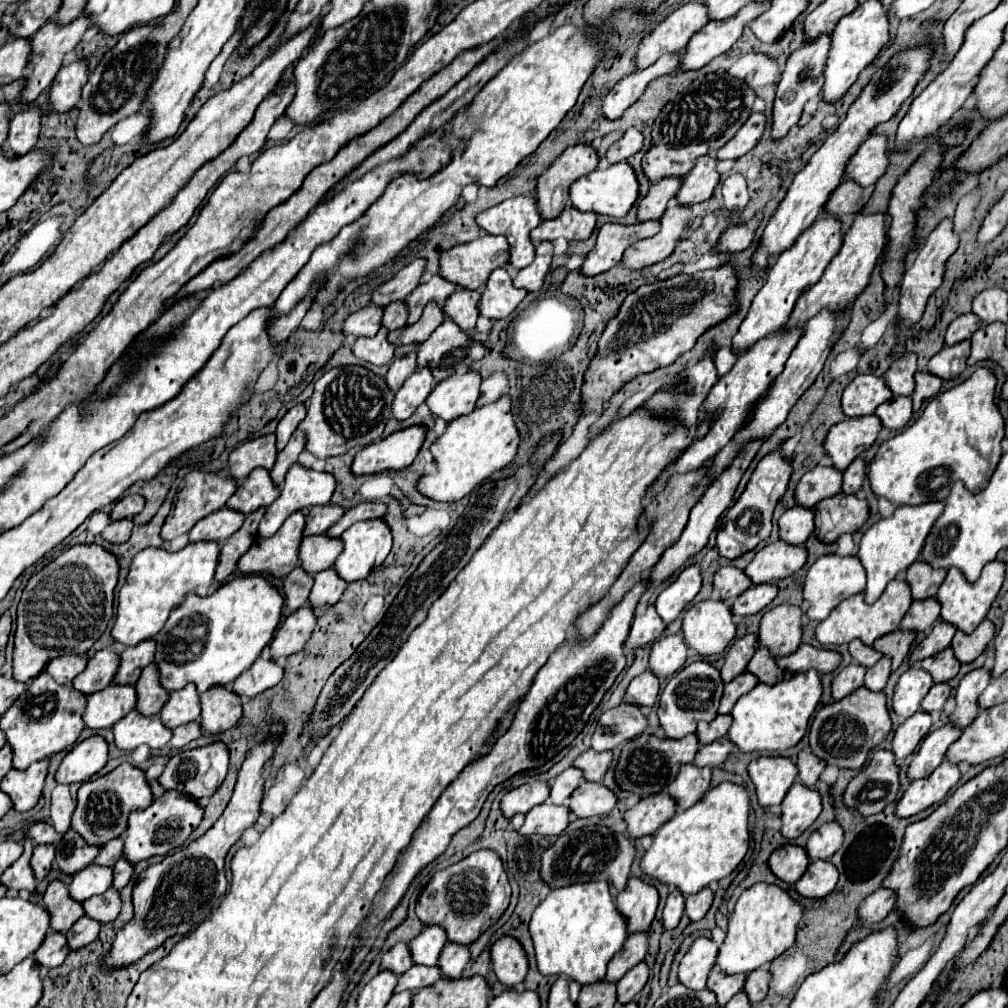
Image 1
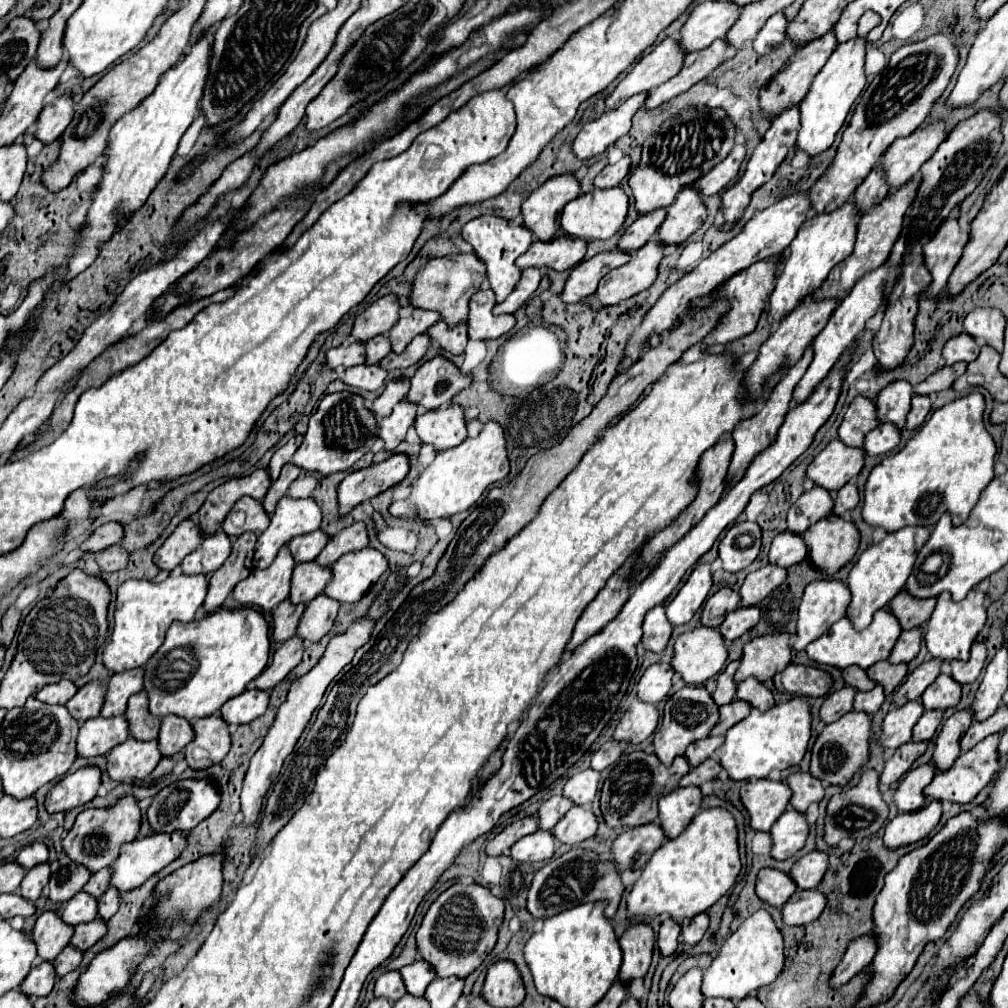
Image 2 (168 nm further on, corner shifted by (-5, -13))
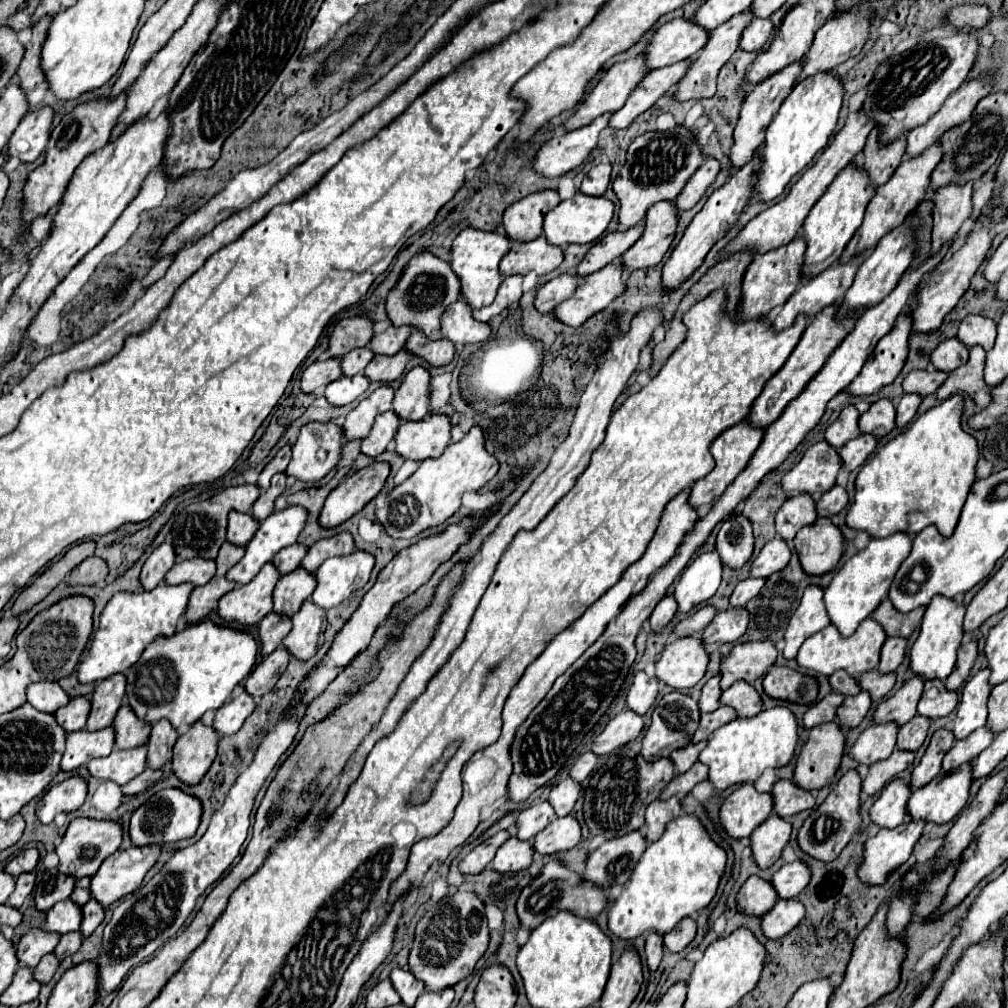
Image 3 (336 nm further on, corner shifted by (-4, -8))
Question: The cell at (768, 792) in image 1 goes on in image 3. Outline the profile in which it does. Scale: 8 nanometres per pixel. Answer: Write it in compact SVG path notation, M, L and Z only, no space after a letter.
M743 783L721 805L721 823L735 837L749 837L773 811L771 793L757 791L751 783Z

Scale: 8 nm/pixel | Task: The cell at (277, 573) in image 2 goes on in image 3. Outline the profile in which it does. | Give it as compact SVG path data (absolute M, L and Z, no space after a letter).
M267 563L255 575L255 581L239 585L219 601L219 615L227 621L239 621L243 625L259 623L273 611L273 589L279 581L279 569Z

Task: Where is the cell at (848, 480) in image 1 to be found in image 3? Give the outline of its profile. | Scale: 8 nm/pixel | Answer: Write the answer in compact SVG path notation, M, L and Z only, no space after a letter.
M835 485L831 487L827 493L823 493L817 501L817 513L821 517L831 517L831 515L837 515L839 511L843 511L849 503L849 495L845 491L845 487L841 485Z

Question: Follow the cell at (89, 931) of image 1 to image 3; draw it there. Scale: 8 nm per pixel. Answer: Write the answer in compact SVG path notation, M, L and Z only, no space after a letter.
M49 953L49 955L45 955L45 957L39 961L39 965L33 969L33 975L35 975L37 981L47 983L47 981L53 979L57 967L59 967L59 957L55 957L55 953Z

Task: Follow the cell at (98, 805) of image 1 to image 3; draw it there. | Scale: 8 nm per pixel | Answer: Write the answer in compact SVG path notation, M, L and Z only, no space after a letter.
M79 817L73 819L63 835L63 841L57 845L57 855L59 855L59 871L67 873L67 875L75 875L77 879L81 877L91 877L93 873L97 873L99 865L113 855L123 839L123 827L119 821L113 819L87 819L87 817Z

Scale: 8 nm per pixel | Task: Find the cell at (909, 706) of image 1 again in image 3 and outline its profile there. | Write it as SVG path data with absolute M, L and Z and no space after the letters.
M887 721L887 725L869 725L849 749L849 755L863 765L887 759L895 749L897 733L899 725L895 725L895 721Z

